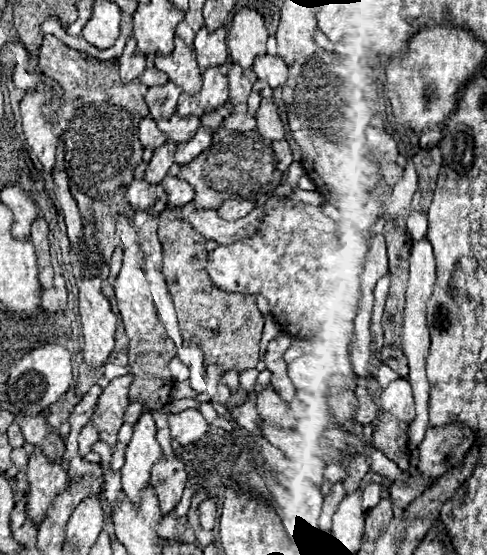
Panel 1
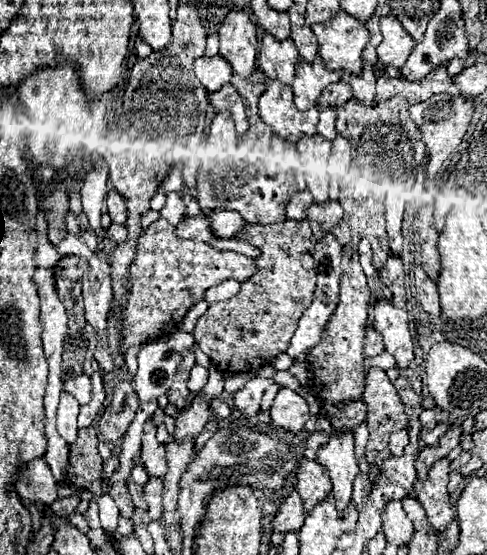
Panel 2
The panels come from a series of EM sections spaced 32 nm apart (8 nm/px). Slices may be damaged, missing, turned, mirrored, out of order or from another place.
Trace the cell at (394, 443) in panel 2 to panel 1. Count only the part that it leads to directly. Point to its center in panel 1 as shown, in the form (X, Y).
(89, 436)

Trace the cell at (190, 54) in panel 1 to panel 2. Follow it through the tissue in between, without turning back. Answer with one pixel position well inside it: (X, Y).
(311, 77)

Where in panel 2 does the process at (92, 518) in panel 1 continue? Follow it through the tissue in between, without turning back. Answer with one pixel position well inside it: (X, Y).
(396, 528)

